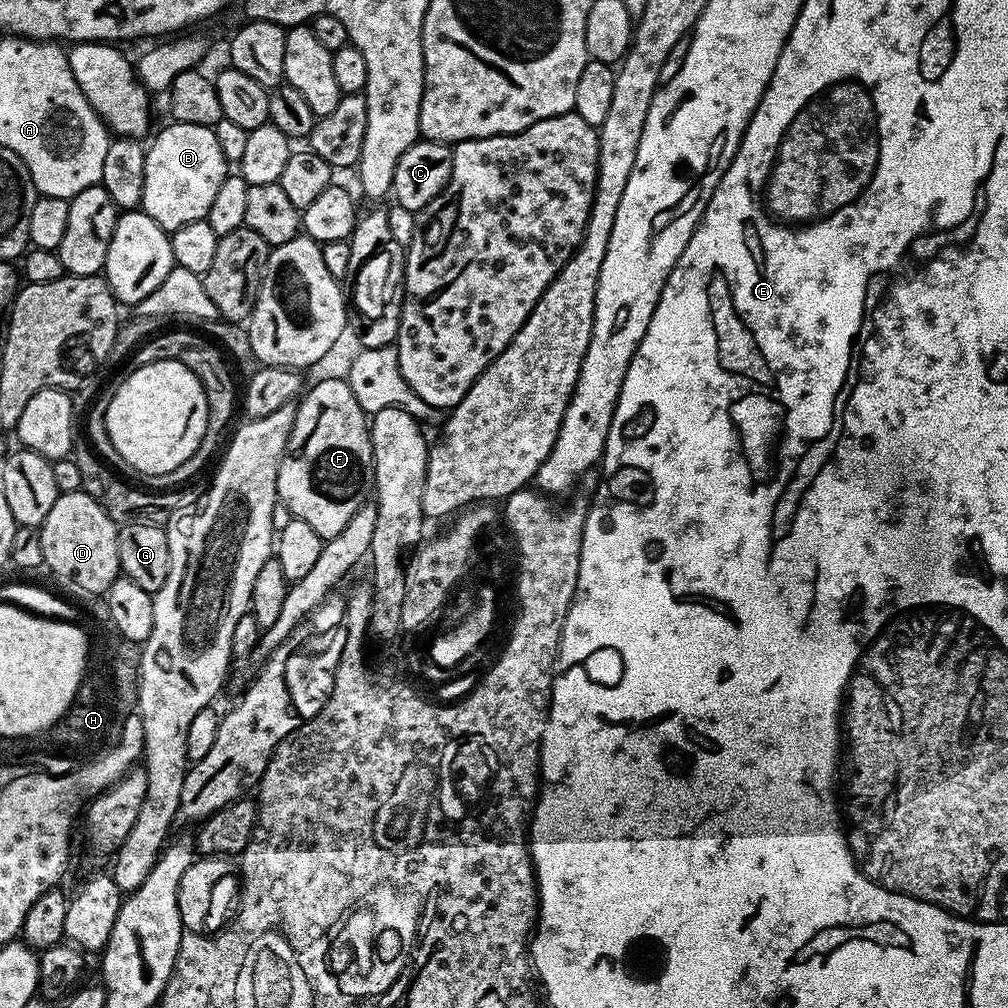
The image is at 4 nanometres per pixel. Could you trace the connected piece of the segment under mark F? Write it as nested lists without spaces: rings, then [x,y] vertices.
[[[347,379],[320,380],[307,392],[308,389],[303,393],[296,410],[294,430],[278,470],[276,494],[279,503],[285,504],[295,519],[306,522],[306,526],[311,526],[325,541],[339,534],[342,526],[350,522],[354,510],[358,510],[358,506],[369,499],[370,485],[374,480],[372,443],[368,437],[370,424],[366,413],[358,406],[358,398],[354,398]]]

